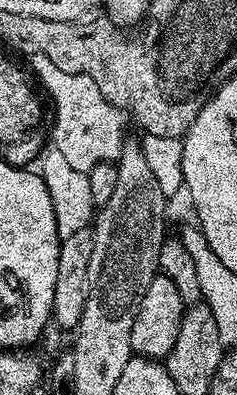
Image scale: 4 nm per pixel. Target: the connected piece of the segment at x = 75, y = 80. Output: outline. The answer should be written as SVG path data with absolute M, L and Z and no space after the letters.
M43 54L32 55L30 63L39 81L52 97L52 145L60 150L71 166L84 173L90 172L96 164L115 162L122 151L124 125L117 116L117 108L107 102L95 81L86 74L65 73Z

